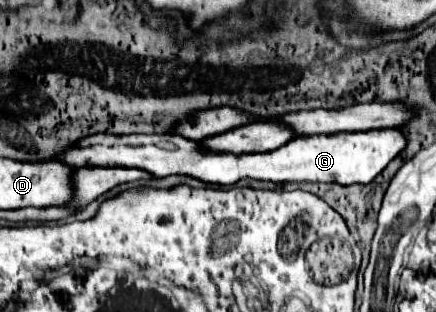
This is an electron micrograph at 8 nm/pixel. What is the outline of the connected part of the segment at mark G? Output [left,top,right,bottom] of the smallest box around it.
[59,128,407,186]

